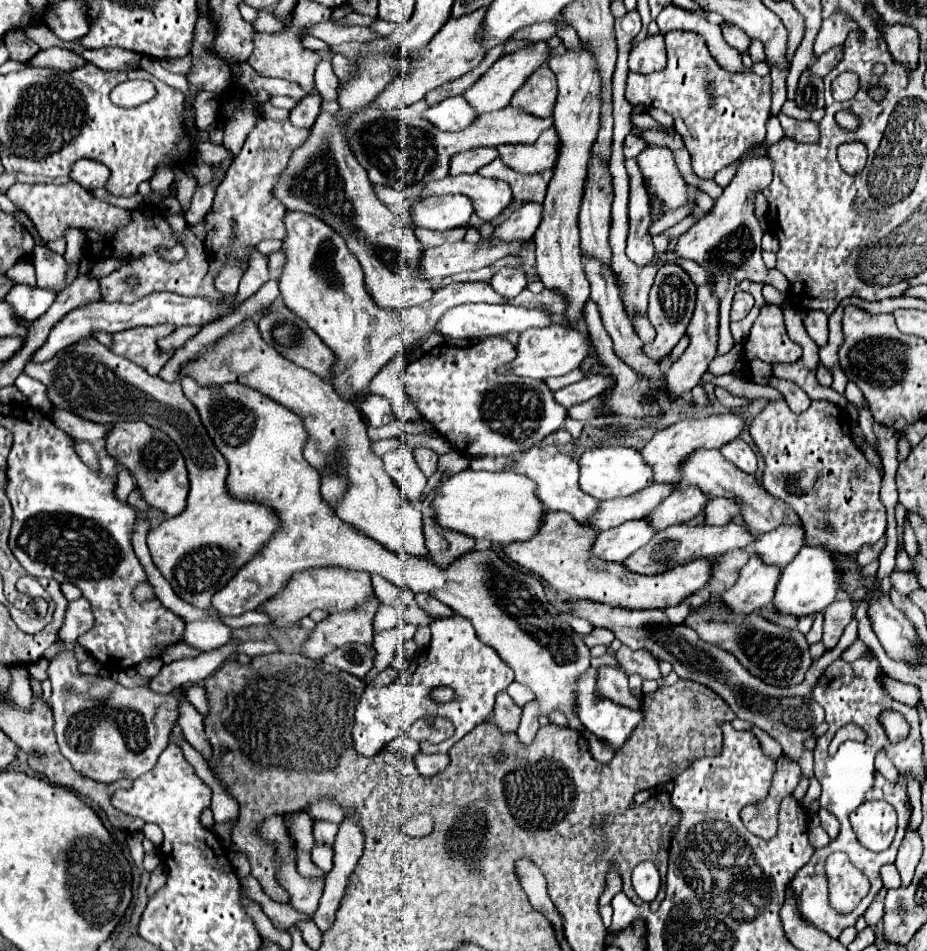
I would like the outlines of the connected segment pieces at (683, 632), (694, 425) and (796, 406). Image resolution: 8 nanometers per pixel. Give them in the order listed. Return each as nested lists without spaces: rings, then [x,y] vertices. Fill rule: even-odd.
[[[564,600],[560,606],[558,604],[554,606],[562,614],[574,614],[578,618],[586,618],[596,628],[612,630],[614,636],[622,644],[634,650],[648,648],[660,660],[670,662],[674,672],[680,678],[694,680],[698,684],[708,686],[734,710],[738,718],[754,722],[758,728],[766,730],[772,738],[776,738],[782,744],[784,756],[796,762],[802,768],[802,774],[812,776],[812,768],[814,768],[812,752],[804,750],[802,742],[814,734],[814,726],[824,722],[824,710],[820,708],[820,704],[816,704],[816,700],[812,700],[812,684],[816,684],[816,680],[820,680],[820,672],[824,672],[824,668],[839,658],[844,650],[856,640],[858,622],[855,618],[845,628],[838,644],[814,662],[814,666],[806,672],[806,678],[802,684],[778,688],[778,686],[768,686],[760,678],[752,676],[730,652],[724,652],[720,646],[700,640],[700,636],[692,628],[670,624],[664,610],[658,610],[658,608],[632,610],[632,608],[610,606],[610,604],[600,604],[592,600]]]
[[[732,412],[728,414],[712,414],[712,416],[706,416],[706,418],[700,418],[700,420],[682,420],[678,424],[672,424],[660,432],[654,434],[654,438],[640,450],[640,454],[644,456],[644,462],[652,468],[654,476],[654,484],[674,484],[678,486],[682,482],[682,476],[680,476],[680,464],[692,456],[692,452],[704,448],[704,450],[710,450],[710,448],[722,448],[724,444],[732,442],[734,438],[738,438],[738,434],[742,432],[744,428],[744,420],[742,416],[736,416]]]
[[[772,376],[770,378],[770,384],[776,388],[776,390],[780,390],[782,392],[782,396],[784,396],[784,400],[788,402],[788,406],[790,406],[790,410],[792,412],[804,412],[808,406],[810,406],[810,398],[808,398],[808,394],[802,390],[802,388],[798,388],[794,382],[788,382],[788,380],[780,380],[780,378],[776,378],[776,376]]]

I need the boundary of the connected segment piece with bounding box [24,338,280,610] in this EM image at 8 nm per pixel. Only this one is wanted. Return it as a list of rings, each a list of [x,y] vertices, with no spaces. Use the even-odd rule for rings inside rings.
[[[96,338],[64,348],[60,356],[44,364],[28,364],[24,370],[48,388],[54,408],[68,410],[100,424],[116,424],[120,420],[142,420],[164,430],[180,448],[190,480],[190,494],[182,514],[166,518],[148,532],[148,548],[154,566],[170,582],[172,590],[184,602],[196,608],[210,608],[214,592],[226,582],[272,538],[280,528],[278,516],[262,504],[234,500],[226,492],[228,466],[206,434],[194,404],[184,396],[180,380],[164,382],[160,376],[144,372],[138,364],[112,354]]]

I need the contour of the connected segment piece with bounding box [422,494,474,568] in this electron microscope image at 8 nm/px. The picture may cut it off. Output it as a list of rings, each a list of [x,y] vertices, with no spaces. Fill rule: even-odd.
[[[432,494],[422,502],[426,546],[430,548],[432,562],[438,568],[448,568],[448,564],[452,564],[452,560],[458,560],[464,552],[474,550],[474,540],[460,532],[448,532],[448,530],[442,530],[440,526],[436,526],[436,520],[432,518],[430,500],[432,500]]]

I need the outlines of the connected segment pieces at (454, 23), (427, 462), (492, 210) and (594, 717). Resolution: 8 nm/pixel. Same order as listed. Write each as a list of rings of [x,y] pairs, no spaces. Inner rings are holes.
[[[480,8],[472,14],[466,14],[460,18],[450,18],[448,24],[444,24],[444,28],[440,28],[440,32],[436,32],[436,36],[432,36],[432,40],[424,48],[420,48],[420,52],[409,53],[402,50],[402,47],[397,47],[394,54],[408,60],[408,70],[400,72],[400,76],[396,76],[396,80],[392,80],[392,84],[388,84],[388,88],[384,88],[384,92],[380,92],[380,96],[376,96],[372,106],[380,108],[380,110],[410,106],[410,104],[422,100],[430,90],[468,74],[476,64],[480,64],[480,60],[484,58],[484,52],[480,46],[476,48],[474,36],[480,28],[480,20],[484,20],[484,12],[486,12],[486,8]]]
[[[424,446],[414,448],[414,460],[416,460],[416,464],[420,466],[420,470],[422,470],[426,476],[432,476],[432,474],[436,472],[438,454],[436,454],[432,448],[424,448]]]
[[[480,174],[464,176],[446,176],[444,180],[432,180],[424,188],[422,196],[440,196],[440,194],[464,194],[472,200],[474,214],[484,222],[490,222],[504,212],[512,200],[512,190],[502,180],[484,178]]]
[[[590,668],[584,676],[580,676],[574,712],[590,734],[594,734],[602,742],[610,744],[612,750],[618,752],[624,746],[624,742],[628,740],[628,736],[632,734],[632,728],[636,728],[636,724],[640,724],[640,720],[644,716],[642,716],[642,712],[632,712],[632,710],[628,710],[628,708],[624,708],[624,706],[620,706],[620,704],[616,704],[604,696],[598,696],[596,694],[596,676],[598,676],[596,668]]]

